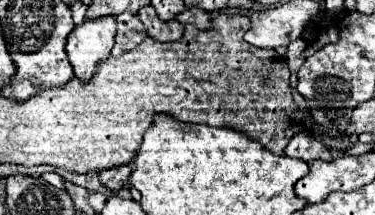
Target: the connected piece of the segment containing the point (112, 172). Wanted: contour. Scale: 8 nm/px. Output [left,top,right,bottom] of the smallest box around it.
[98,164,132,192]

